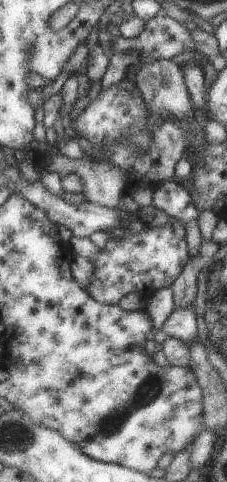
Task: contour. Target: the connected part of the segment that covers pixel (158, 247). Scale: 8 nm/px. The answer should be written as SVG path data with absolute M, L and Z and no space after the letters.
M183 217L172 218L164 226L148 228L142 232L127 232L124 238L111 239L103 249L96 250L88 260L94 266L94 278L86 290L98 302L113 305L130 292L141 296L144 290L172 286L188 264L190 257L186 241L186 222Z

